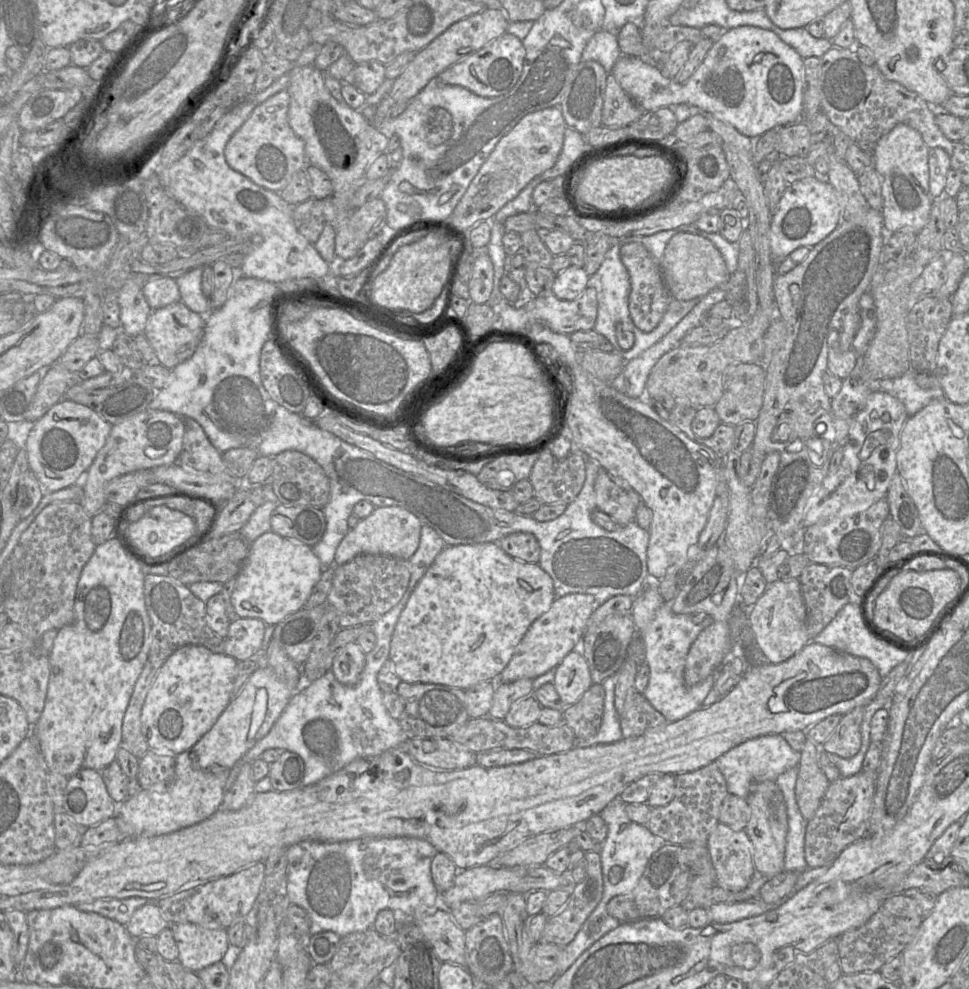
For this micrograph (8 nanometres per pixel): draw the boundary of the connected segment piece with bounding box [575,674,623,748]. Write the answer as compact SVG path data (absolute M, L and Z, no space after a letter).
M615 674L609 676L602 682L605 698L601 726L594 736L587 739L576 738L576 747L585 748L597 744L611 744L623 739L619 715L614 705L615 685Z

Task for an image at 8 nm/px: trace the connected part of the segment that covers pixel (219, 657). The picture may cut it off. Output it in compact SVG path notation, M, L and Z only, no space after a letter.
M202 645L176 649L164 662L147 694L141 714L142 732L150 749L168 749L176 756L193 747L216 723L232 700L238 661L224 653L213 653Z

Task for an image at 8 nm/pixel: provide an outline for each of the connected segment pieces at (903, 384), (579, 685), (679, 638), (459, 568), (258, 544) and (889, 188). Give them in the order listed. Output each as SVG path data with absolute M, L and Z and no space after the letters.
M910 369L893 379L881 379L875 388L890 394L903 403L909 416L916 414L933 399L945 397L940 385L929 389L919 387L915 381L916 371Z
M579 648L568 653L554 669L554 687L564 706L570 706L593 684L586 659Z
M645 586L634 598L630 614L637 628L637 635L643 642L644 661L650 670L649 682L643 692L645 699L667 722L678 721L701 708L714 686L714 673L689 687L684 680L684 671L691 645L700 632L712 623L712 617L707 615L701 623L694 624L690 615L675 614L671 609L671 602L662 598L658 587L651 586Z
M497 542L446 546L418 582L401 612L392 635L389 659L394 664L397 676L407 683L440 684L465 690L479 682L497 681L531 624L550 609L555 598L553 580L538 563L529 563L509 556Z
M269 531L251 543L248 556L236 577L231 603L239 618L257 618L277 625L305 606L324 568L313 547Z
M898 124L878 141L873 151L873 166L882 185L883 224L893 233L903 227L911 227L919 233L929 220L936 200L929 189L929 150L917 130Z

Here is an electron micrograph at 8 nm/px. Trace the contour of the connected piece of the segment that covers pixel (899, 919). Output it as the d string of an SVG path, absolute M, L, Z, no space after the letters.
M903 894L890 896L864 925L848 930L838 938L839 963L842 973L879 971L885 963L902 953L917 933L923 919L913 897Z

